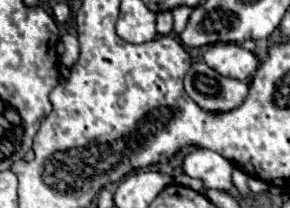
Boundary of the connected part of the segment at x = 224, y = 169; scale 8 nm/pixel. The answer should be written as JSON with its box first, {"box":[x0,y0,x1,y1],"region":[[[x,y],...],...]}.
{"box":[182,149,234,191],"region":[[[194,149],[182,161],[182,171],[188,177],[202,179],[208,189],[220,191],[230,191],[234,187],[232,169],[234,165],[228,159],[210,149]]]}

